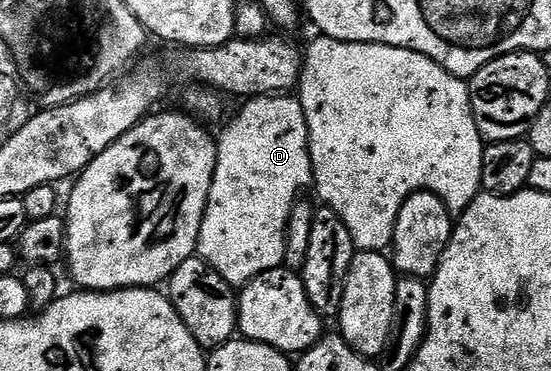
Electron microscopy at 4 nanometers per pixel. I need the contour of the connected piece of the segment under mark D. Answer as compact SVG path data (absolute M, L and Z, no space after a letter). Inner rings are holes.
M291 94L252 96L244 104L247 105L231 121L228 119L222 125L222 127L224 126L223 133L218 133L217 143L215 145L215 169L213 170L211 185L209 186L209 196L203 214L203 221L199 227L199 241L197 243L198 259L204 260L212 270L217 274L221 274L221 278L226 284L232 286L245 285L263 272L273 270L284 263L287 254L287 220L291 216L291 209L295 207L297 201L302 197L299 195L306 188L308 191L313 184L311 179L311 159L309 158L309 152L307 150L307 123L305 122L305 114L301 110L298 99Z

